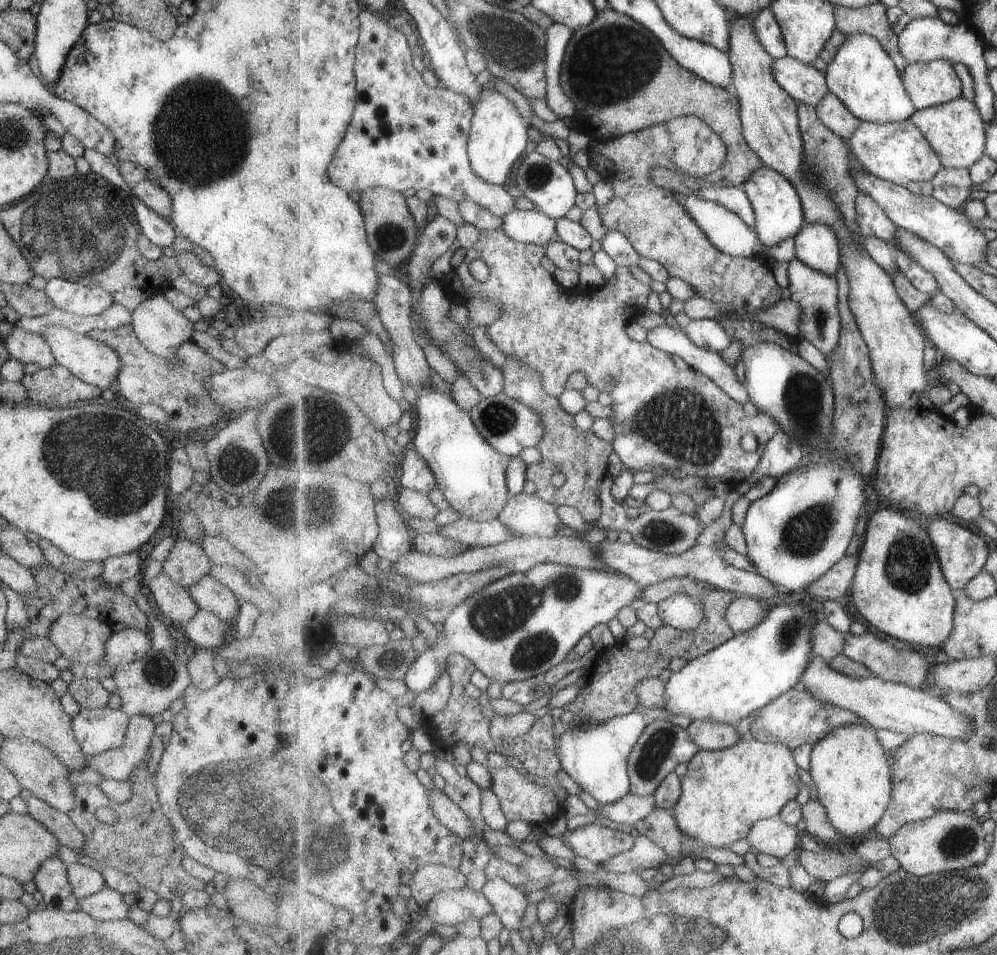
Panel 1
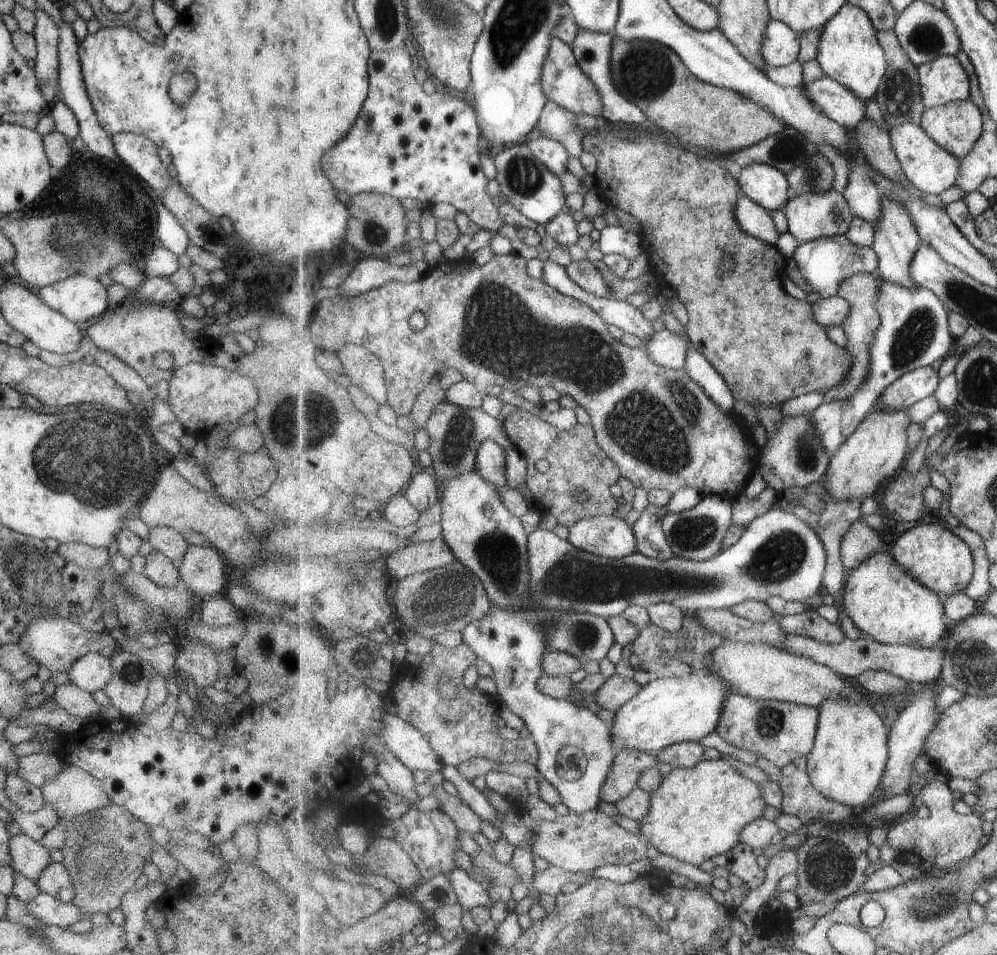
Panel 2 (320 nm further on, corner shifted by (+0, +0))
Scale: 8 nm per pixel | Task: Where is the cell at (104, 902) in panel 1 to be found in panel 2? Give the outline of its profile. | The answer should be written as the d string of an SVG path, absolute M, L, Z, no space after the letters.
M39 892L35 898L26 902L25 908L27 914L35 916L43 925L54 925L61 929L84 919L81 910L75 908L72 903L60 902L45 892Z

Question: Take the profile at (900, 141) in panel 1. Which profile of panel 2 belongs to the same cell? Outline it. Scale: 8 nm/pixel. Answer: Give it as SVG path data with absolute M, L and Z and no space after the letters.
M911 122L890 128L890 140L909 178L909 182L925 192L925 194L939 195L950 190L954 185L958 185L959 174L961 174L962 160L949 154L945 148L939 146L937 142L920 126Z

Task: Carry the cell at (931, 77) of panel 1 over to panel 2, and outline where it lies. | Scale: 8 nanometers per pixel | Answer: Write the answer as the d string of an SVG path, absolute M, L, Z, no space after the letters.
M939 56L919 66L920 86L926 109L971 97L970 76L953 56Z

